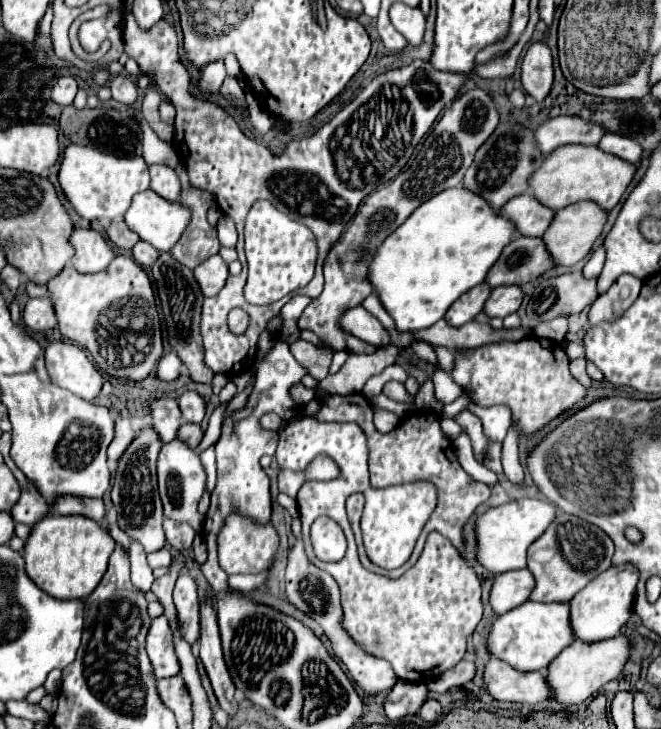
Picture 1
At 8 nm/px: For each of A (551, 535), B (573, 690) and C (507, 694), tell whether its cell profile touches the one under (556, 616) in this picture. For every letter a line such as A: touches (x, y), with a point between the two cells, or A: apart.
A: touches (547, 602)
B: touches (556, 655)
C: touches (506, 662)

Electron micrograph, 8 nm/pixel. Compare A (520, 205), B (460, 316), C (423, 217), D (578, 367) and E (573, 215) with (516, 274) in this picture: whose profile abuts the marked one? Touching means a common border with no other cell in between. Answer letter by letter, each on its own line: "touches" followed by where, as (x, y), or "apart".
A: touches (527, 236)
B: touches (487, 285)
C: touches (498, 257)
D: apart
E: touches (547, 253)

